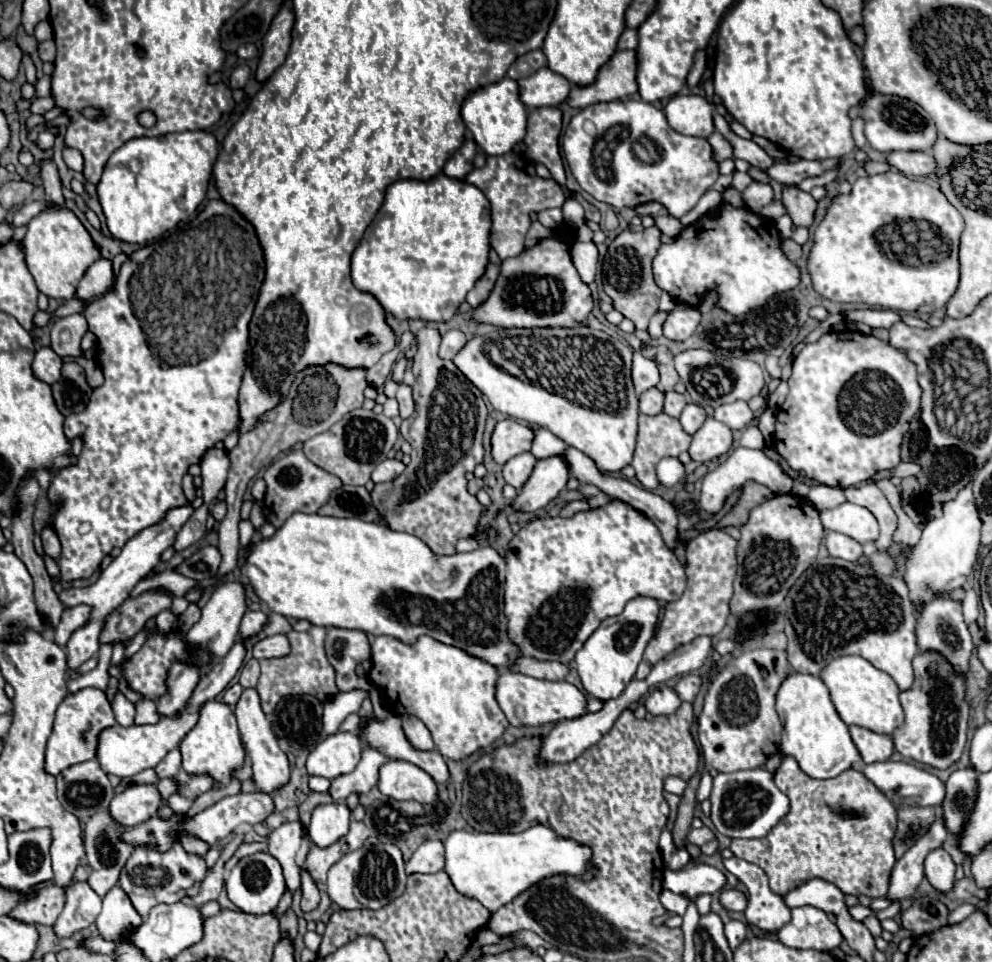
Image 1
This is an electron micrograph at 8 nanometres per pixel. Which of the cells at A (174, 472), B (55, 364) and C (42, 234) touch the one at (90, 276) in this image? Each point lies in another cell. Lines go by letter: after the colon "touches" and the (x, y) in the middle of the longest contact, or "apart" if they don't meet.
A: touches (103, 293)
B: apart
C: touches (83, 275)

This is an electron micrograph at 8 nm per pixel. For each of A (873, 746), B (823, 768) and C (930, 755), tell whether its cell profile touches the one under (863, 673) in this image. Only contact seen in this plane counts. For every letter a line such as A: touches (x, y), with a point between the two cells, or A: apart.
A: touches (869, 729)
B: touches (832, 700)
C: touches (902, 711)

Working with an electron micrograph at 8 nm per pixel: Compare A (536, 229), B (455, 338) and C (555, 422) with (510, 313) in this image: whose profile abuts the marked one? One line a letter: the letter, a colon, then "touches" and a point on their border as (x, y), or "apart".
A: touches (538, 241)
B: apart
C: touches (541, 327)

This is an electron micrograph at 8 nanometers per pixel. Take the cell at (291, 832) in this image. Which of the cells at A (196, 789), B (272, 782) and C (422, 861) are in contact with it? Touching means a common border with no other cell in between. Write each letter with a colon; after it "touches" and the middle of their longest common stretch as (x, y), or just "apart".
A: apart
B: apart
C: apart

